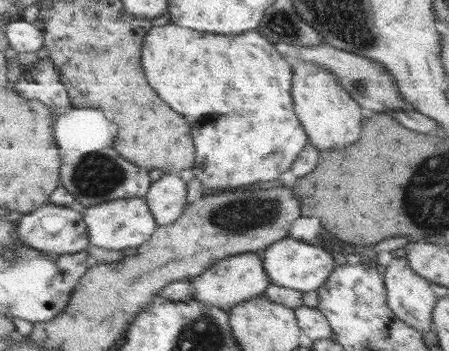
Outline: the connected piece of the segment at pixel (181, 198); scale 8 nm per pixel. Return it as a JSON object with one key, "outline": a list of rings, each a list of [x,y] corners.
{"outline":[[[163,174],[144,197],[158,225],[175,223],[188,206],[188,183],[177,174]]]}

